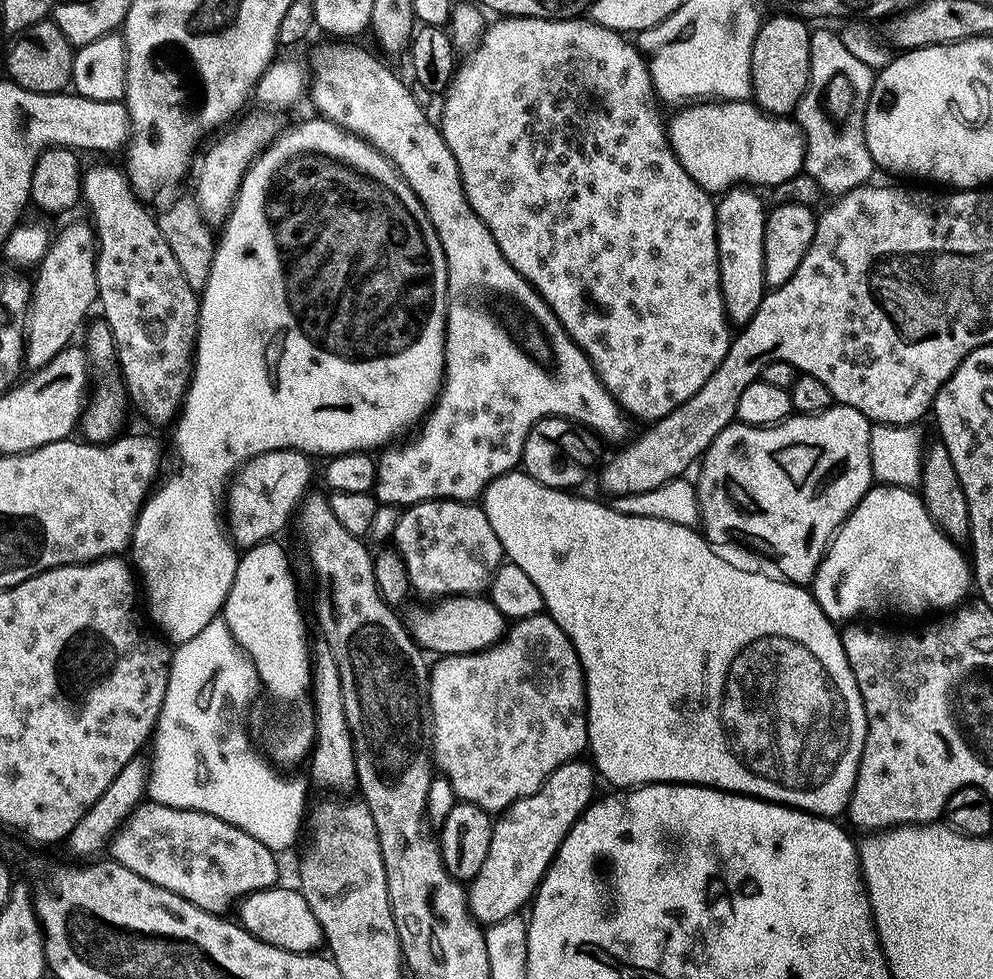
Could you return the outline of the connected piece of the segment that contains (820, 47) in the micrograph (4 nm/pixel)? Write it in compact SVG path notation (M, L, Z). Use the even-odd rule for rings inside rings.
M824 28L812 32L810 46L811 74L808 86L794 116L804 132L804 172L815 178L823 193L844 195L850 189L869 183L876 172L864 134L864 112L875 80L874 70L849 50L843 39Z

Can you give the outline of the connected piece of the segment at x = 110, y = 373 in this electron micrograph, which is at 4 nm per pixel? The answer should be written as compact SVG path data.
M103 318L94 320L87 325L88 333L86 328L83 333L84 341L82 341L88 354L91 371L94 373L94 383L91 385L90 395L84 405L84 415L80 417L78 428L81 433L84 431L82 436L85 441L102 444L121 435L123 428L120 427L124 424L124 415L128 412L128 406L130 408L130 397L118 371L114 334Z

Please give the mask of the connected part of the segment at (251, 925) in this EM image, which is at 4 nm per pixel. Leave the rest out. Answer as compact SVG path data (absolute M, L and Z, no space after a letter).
M277 886L268 888L266 891L252 892L242 899L239 908L240 926L268 945L278 946L279 949L287 952L311 953L319 949L316 947L321 947L323 943L321 924L314 917L314 912L310 910L309 904L299 889Z

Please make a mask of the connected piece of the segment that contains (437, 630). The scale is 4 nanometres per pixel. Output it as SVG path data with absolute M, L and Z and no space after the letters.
M487 595L445 596L429 604L432 604L429 608L414 609L412 617L407 617L406 620L406 627L411 632L413 640L420 645L421 649L427 650L429 653L432 651L440 656L461 656L467 652L480 652L499 642L500 637L506 631L505 616L498 610L498 606L492 604Z

